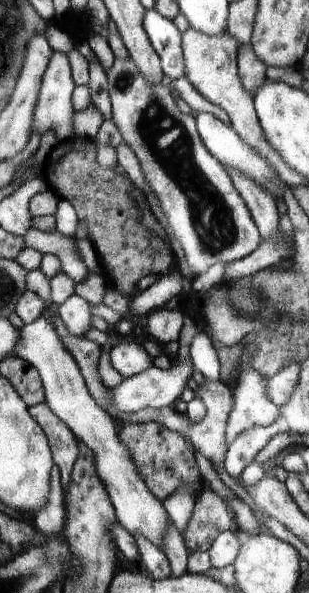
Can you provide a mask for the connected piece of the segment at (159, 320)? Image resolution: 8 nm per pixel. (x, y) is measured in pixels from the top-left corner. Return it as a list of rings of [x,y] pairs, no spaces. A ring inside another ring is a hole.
[[[161,308],[149,315],[148,336],[161,344],[174,343],[183,327],[183,315],[179,310]]]

